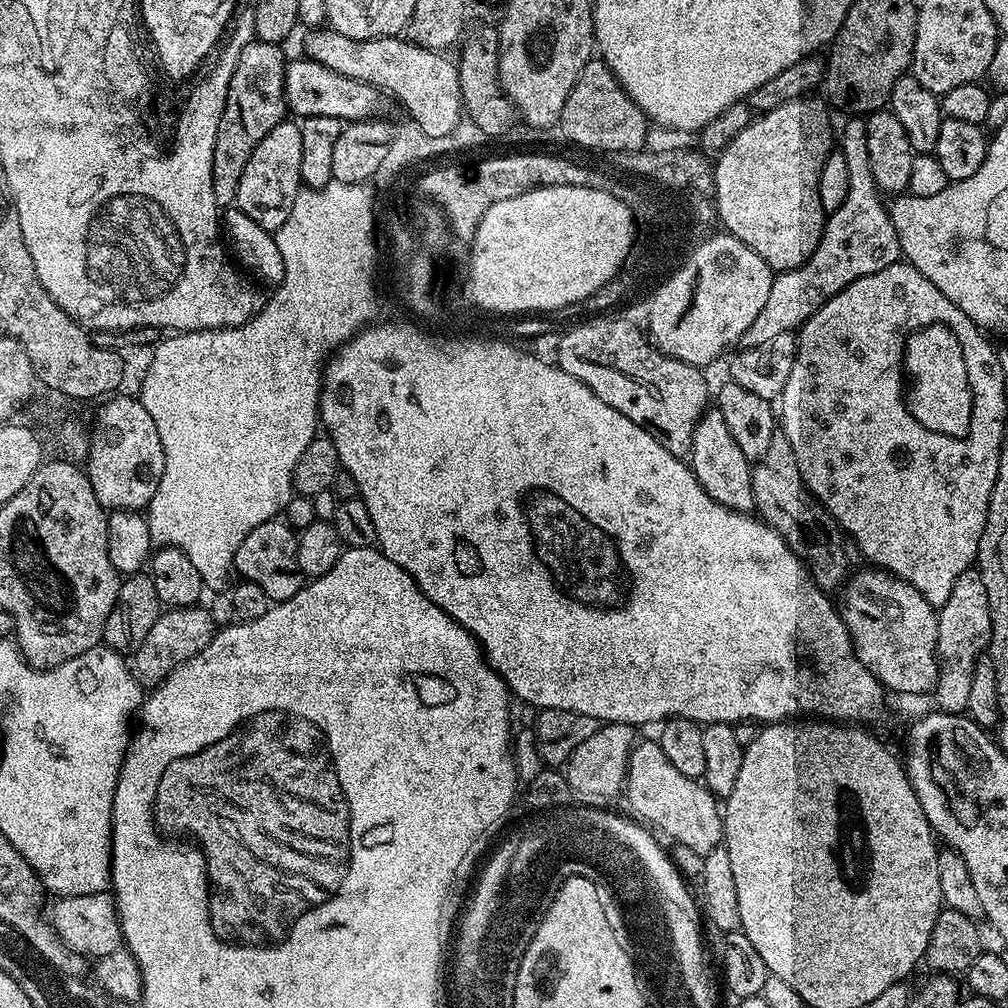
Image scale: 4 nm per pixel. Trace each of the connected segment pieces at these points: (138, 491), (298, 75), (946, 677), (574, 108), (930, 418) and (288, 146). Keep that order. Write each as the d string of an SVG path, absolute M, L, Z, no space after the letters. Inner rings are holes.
M116 394L105 399L99 405L101 408L96 412L96 421L91 421L91 444L86 459L86 475L98 502L105 510L140 512L147 509L149 502L154 498L154 492L158 490L158 482L162 482L164 447L162 438L158 438L158 426L154 426L154 418L150 418L150 414L146 414L146 406L143 402L135 395L120 395Z
M308 57L298 58L294 61L291 59L285 65L284 71L284 102L287 111L293 117L325 116L338 118L341 122L355 122L370 120L383 113L380 111L384 108L384 100L386 101L385 93L379 92L368 83L335 74L334 71Z
M966 571L958 578L958 582L954 582L950 598L939 608L936 617L936 659L940 669L936 675L934 697L936 696L935 707L939 711L967 713L974 666L977 658L985 655L990 637L990 598L986 598L986 586L979 571Z
M593 58L582 66L574 90L562 106L558 129L569 140L569 145L580 150L591 150L597 154L607 152L638 152L645 147L650 121L644 111L624 93L624 87L616 81L603 59Z
M930 325L917 331L916 344L906 346L904 369L910 379L909 406L917 422L930 433L958 438L967 436L972 421L972 387L968 363L957 336L944 325Z
M285 118L281 124L274 126L274 130L270 130L270 134L266 134L266 138L262 138L262 142L258 142L258 146L254 146L254 154L250 154L246 170L242 170L242 182L238 182L235 207L254 218L254 222L267 232L275 233L282 222L286 222L290 206L294 206L294 198L300 193L301 170L302 130L299 123Z

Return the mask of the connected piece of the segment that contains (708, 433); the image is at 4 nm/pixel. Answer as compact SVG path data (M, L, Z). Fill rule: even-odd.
M714 406L709 407L700 417L692 439L691 456L692 473L698 478L702 490L710 494L710 498L714 498L722 506L735 512L751 513L755 509L752 489L753 465L746 458L746 454L742 454L738 442L734 442L730 429L726 427L726 418L722 418L722 414Z

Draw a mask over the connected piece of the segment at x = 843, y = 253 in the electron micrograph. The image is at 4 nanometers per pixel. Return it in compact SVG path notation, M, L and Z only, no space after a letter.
M848 118L844 129L838 132L838 151L846 158L846 170L850 174L850 194L836 212L825 219L824 233L814 254L802 266L779 273L770 286L770 298L762 306L758 318L754 318L750 330L742 334L740 348L753 348L771 342L778 334L796 332L834 294L841 292L850 282L886 266L897 263L902 253L894 222L888 216L882 193L876 187L870 170L870 149L866 147L866 126L860 118Z

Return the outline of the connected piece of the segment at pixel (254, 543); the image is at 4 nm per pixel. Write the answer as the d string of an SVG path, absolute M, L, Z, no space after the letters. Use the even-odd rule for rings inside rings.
M280 518L262 522L262 526L254 526L254 530L242 538L242 546L238 546L235 575L254 582L254 586L262 586L273 602L290 599L306 583L306 577L298 566L296 537L292 525Z

